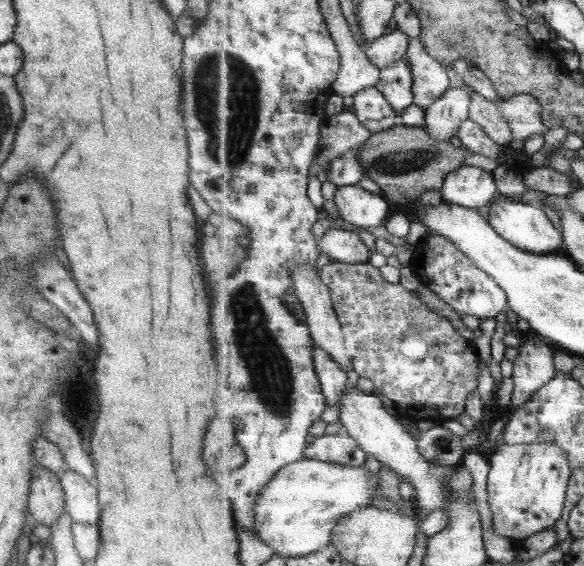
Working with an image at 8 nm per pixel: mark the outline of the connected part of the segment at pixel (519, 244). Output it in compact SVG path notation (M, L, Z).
M497 200L491 207L489 213L491 226L505 240L511 241L517 248L533 254L558 254L564 253L564 236L562 232L555 228L555 224L549 220L545 210L541 206L533 207L528 203L521 201Z

